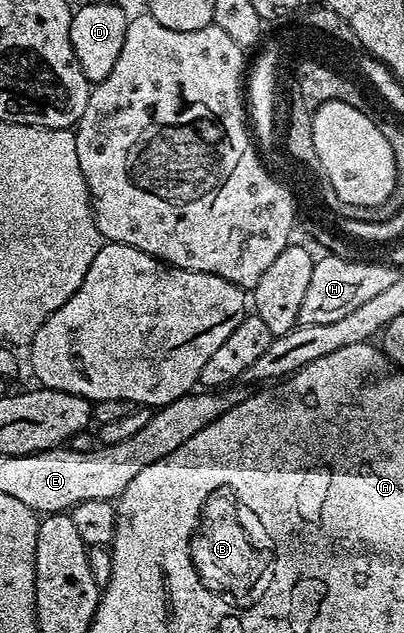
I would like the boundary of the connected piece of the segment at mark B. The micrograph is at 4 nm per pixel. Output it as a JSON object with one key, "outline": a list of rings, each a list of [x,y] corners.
{"outline":[[[215,488],[206,495],[193,539],[189,541],[189,557],[202,585],[216,590],[222,597],[245,602],[254,595],[259,581],[266,575],[267,564],[261,561],[260,550],[249,541],[237,508],[239,501],[229,488]]]}

